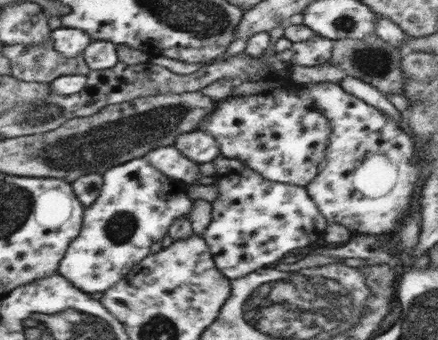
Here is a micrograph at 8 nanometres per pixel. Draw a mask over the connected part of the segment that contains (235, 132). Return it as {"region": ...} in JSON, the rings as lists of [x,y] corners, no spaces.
{"region":[[[274,91],[218,100],[216,108],[202,120],[200,129],[214,136],[222,157],[241,160],[273,183],[305,187],[325,163],[332,124],[308,95]]]}

